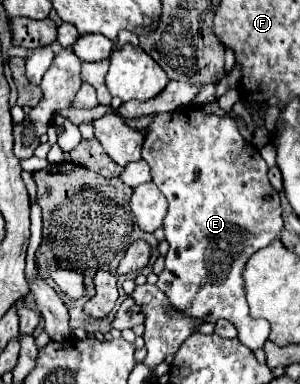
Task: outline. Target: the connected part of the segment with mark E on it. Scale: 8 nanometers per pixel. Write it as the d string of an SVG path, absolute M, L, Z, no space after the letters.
M195 104L167 114L155 114L147 130L143 160L151 168L153 182L169 200L169 212L163 220L169 252L165 258L165 270L159 274L157 288L169 298L173 310L205 322L225 318L237 328L237 338L245 346L253 350L261 348L269 336L269 322L249 316L241 288L241 268L257 250L269 246L273 238L279 238L279 232L283 230L279 194L267 178L265 160L259 156L257 148L239 134L233 118L219 118L213 114L205 116Z

